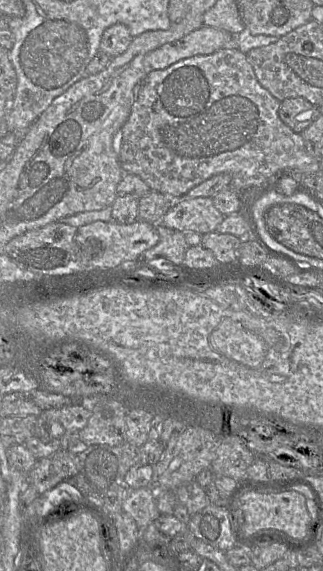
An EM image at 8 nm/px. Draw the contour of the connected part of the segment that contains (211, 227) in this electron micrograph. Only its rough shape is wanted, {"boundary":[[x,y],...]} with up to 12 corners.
{"boundary":[[211,197],[173,199],[160,223],[180,232],[217,232],[225,216]]}

